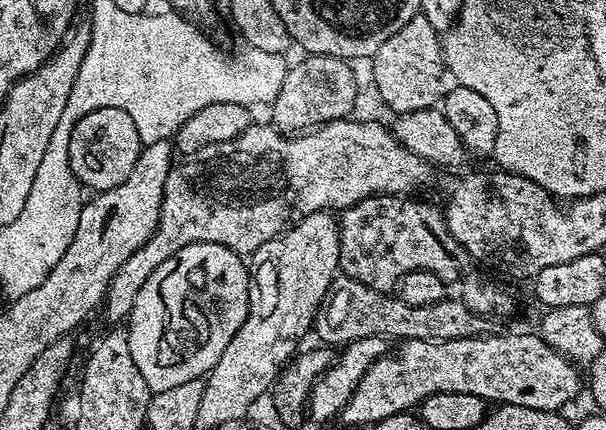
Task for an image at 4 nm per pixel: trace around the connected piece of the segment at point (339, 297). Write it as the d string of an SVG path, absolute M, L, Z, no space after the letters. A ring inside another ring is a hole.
M340 273L330 283L328 293L318 307L312 331L321 344L330 347L370 336L384 336L392 341L419 339L436 343L439 339L459 339L483 334L487 330L486 323L487 316L470 311L461 298L447 297L436 301L436 305L404 305L404 301L393 294L378 292Z

